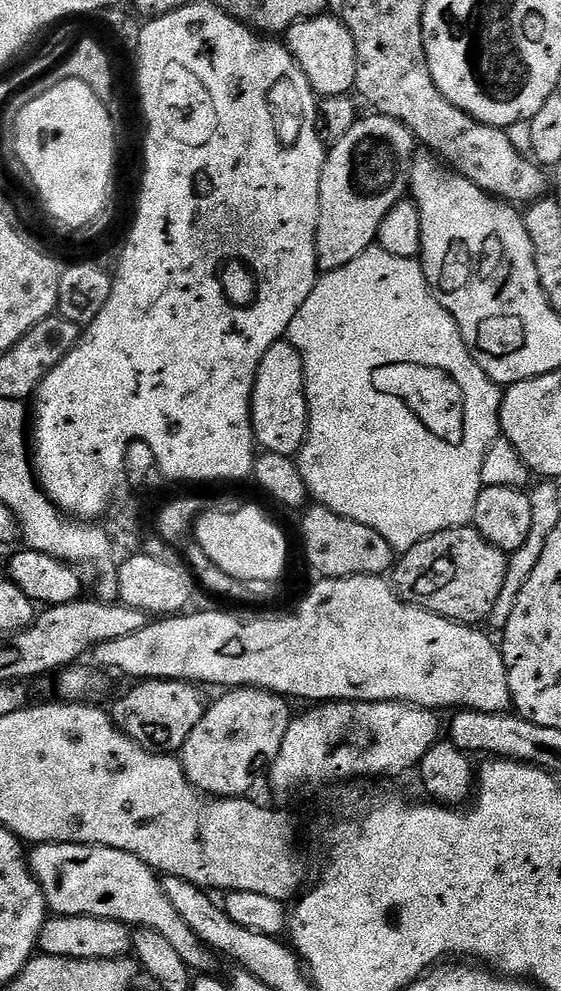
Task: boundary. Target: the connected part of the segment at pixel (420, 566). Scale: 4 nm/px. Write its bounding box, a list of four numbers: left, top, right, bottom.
[394,528,508,626]

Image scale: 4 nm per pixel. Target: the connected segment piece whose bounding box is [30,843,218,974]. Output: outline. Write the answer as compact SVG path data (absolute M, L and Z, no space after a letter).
M37 844L31 849L30 863L36 880L42 886L44 897L49 909L58 916L93 916L94 918L114 918L118 922L131 926L133 929L149 928L158 930L174 950L178 950L182 962L193 973L208 974L218 961L217 953L198 939L194 930L186 926L185 920L180 917L178 910L166 898L166 890L158 873L142 858L130 854L126 850L114 850L97 844Z

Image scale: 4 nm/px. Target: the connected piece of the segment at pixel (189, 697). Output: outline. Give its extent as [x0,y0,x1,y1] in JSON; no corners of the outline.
[110,680,206,753]

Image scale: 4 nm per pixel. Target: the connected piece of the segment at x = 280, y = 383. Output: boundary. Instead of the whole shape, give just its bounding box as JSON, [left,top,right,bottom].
[252,339,308,457]

